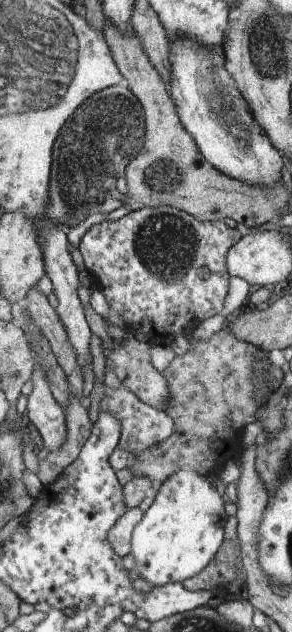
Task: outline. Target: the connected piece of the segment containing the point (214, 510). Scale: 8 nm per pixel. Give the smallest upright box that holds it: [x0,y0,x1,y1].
[133,468,230,587]

